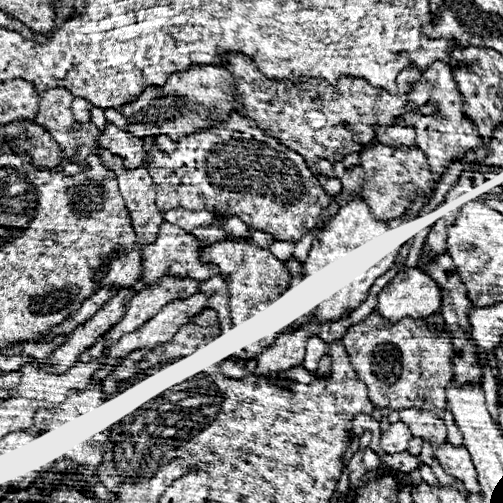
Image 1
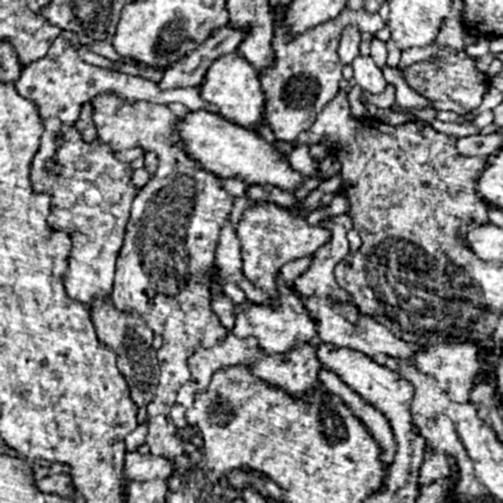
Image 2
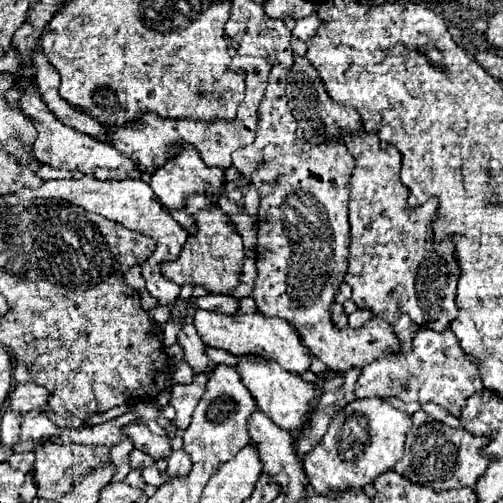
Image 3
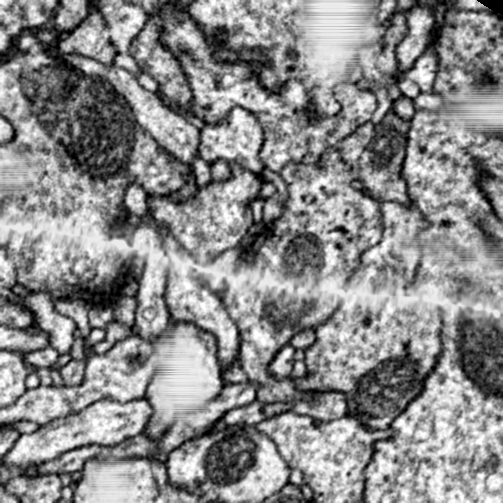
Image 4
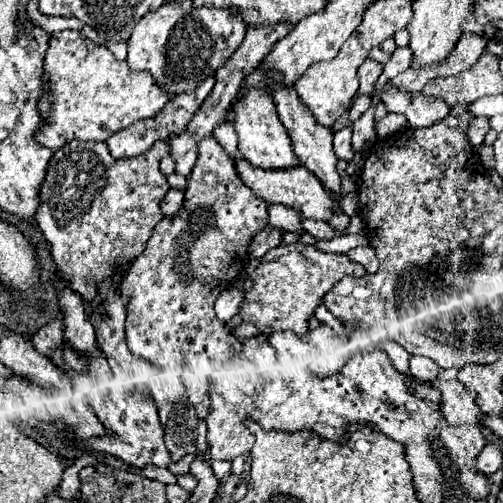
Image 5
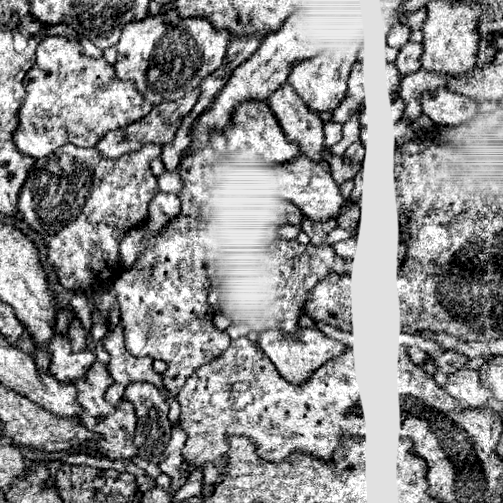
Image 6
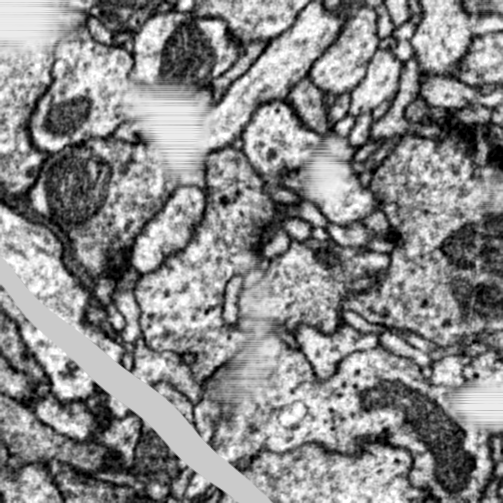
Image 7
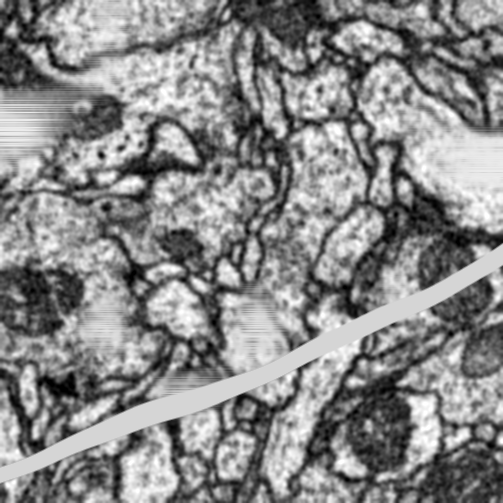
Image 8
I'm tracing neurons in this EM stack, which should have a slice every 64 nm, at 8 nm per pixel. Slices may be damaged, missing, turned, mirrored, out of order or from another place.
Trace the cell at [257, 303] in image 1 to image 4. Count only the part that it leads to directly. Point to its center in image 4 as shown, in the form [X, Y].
[218, 216]

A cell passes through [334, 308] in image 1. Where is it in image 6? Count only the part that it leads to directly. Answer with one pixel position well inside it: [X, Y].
[309, 184]

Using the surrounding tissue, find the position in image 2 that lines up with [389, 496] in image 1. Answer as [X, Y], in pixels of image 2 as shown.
[413, 70]

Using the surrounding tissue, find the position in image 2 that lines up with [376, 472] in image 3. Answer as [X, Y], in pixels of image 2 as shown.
[155, 1]

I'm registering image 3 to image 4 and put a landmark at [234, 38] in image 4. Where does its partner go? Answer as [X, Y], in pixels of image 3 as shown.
[116, 88]

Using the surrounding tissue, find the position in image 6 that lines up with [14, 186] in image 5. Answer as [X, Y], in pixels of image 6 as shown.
[1, 193]

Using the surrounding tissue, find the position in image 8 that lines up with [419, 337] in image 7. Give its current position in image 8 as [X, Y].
[71, 193]

